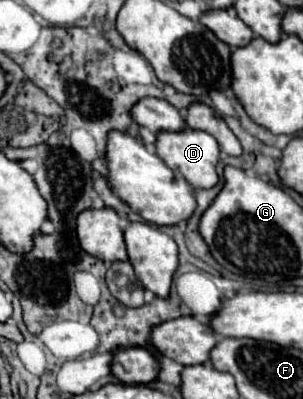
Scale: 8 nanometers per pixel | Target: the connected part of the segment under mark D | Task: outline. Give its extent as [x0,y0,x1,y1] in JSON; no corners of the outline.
[155,130,219,188]

